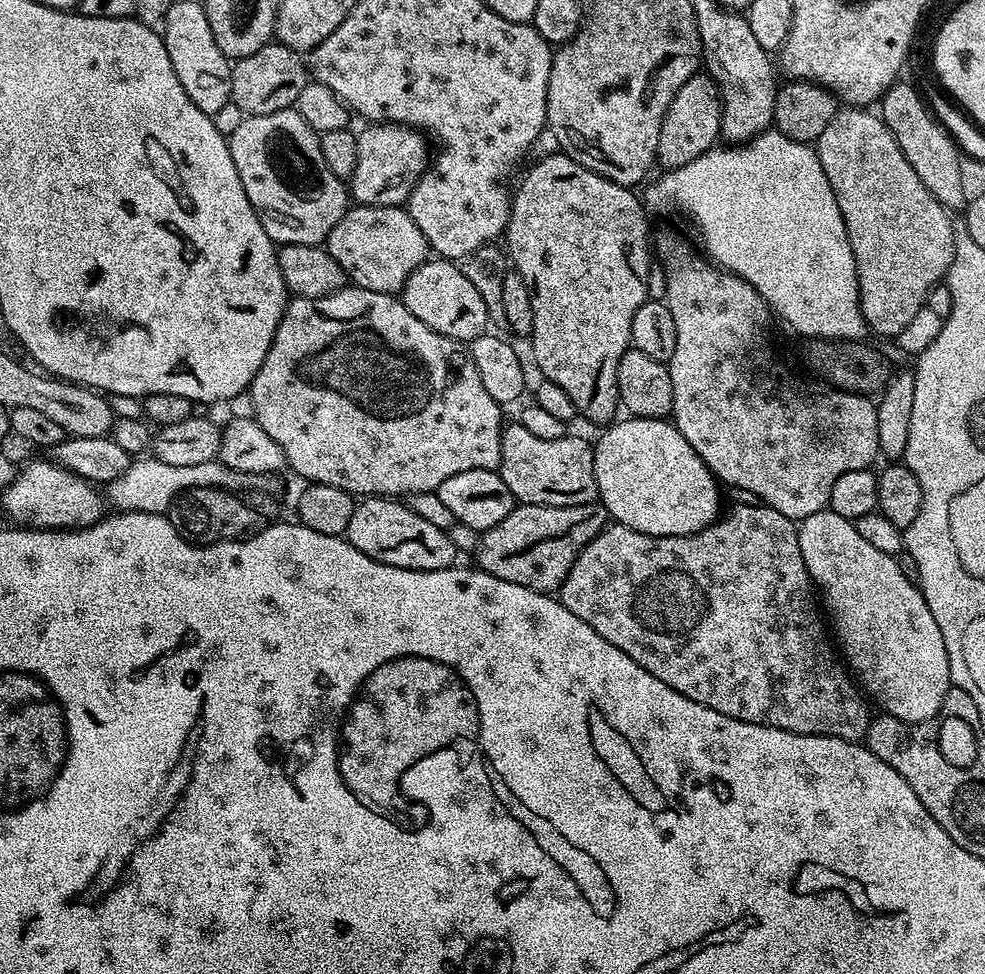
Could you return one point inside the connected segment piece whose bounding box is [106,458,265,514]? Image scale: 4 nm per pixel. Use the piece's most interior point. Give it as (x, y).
(149, 485)

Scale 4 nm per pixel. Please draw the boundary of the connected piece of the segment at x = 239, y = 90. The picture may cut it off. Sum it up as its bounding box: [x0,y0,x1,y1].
[231,42,310,116]

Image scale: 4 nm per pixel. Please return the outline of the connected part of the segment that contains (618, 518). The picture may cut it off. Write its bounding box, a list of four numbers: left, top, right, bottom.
[594,416,722,536]

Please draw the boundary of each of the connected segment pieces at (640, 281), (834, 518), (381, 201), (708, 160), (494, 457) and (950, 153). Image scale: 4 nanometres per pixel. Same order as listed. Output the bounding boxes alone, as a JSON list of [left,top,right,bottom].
[[506,150,650,426],[798,510,952,724],[350,122,430,205],[648,130,869,340],[250,286,506,498],[878,82,966,210]]

